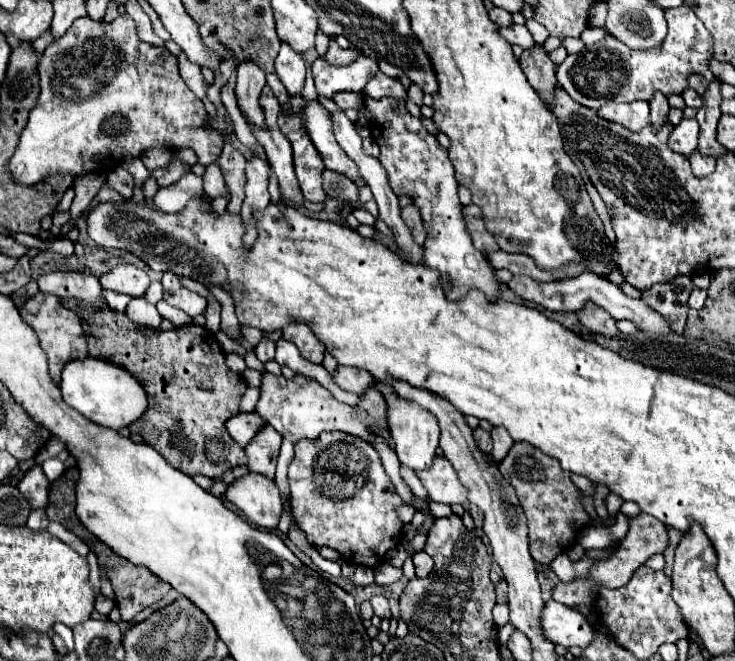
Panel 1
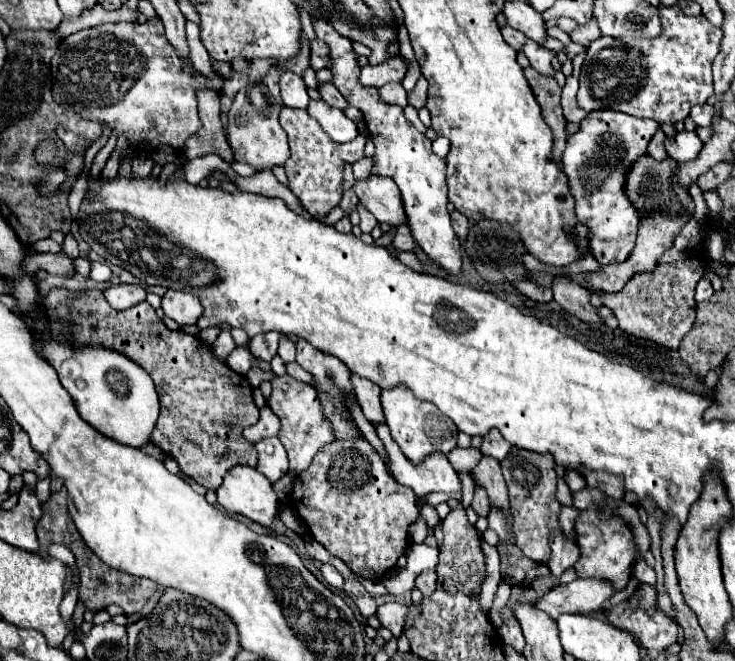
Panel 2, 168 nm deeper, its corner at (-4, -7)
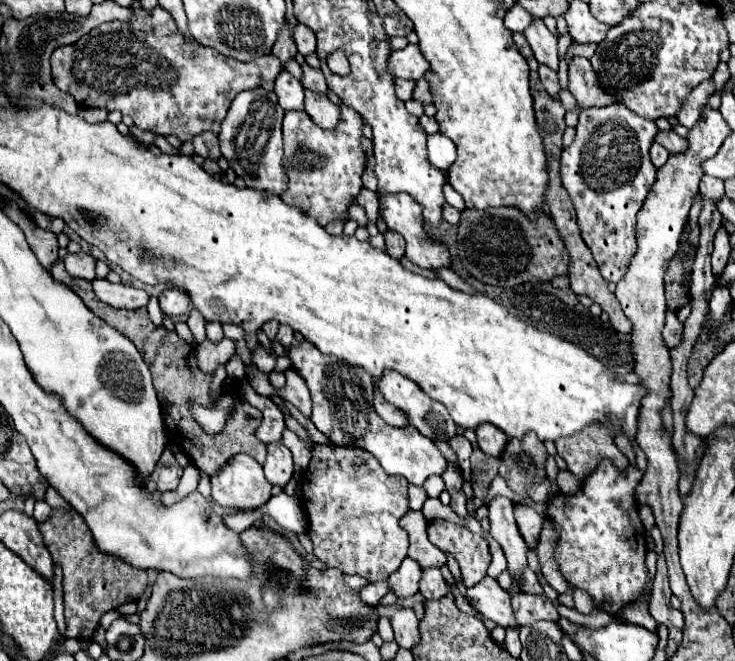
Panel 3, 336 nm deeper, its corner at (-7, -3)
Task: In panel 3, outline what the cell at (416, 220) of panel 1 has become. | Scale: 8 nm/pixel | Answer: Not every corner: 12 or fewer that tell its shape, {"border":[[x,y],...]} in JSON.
{"border":[[392,231],[384,233],[386,253],[394,259],[404,255],[404,239]]}

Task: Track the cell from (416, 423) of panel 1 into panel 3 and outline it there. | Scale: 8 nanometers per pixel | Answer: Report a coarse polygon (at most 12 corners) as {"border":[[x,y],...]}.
{"border":[[396,371],[376,381],[424,437],[450,441],[446,407]]}

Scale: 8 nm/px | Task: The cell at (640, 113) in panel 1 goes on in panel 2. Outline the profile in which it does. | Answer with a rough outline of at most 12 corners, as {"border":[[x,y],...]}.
{"border":[[601,109],[561,159],[599,265],[635,247],[625,173],[659,125]]}

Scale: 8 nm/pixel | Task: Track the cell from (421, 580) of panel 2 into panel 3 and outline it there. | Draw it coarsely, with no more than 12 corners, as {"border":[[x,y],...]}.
{"border":[[426,569],[420,593],[426,601],[450,593],[440,569]]}

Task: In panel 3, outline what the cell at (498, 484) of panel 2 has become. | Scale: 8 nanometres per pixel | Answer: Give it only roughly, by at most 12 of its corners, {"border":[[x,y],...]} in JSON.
{"border":[[512,501],[488,503],[490,535],[502,545],[510,575],[520,581],[528,547],[516,527]]}

